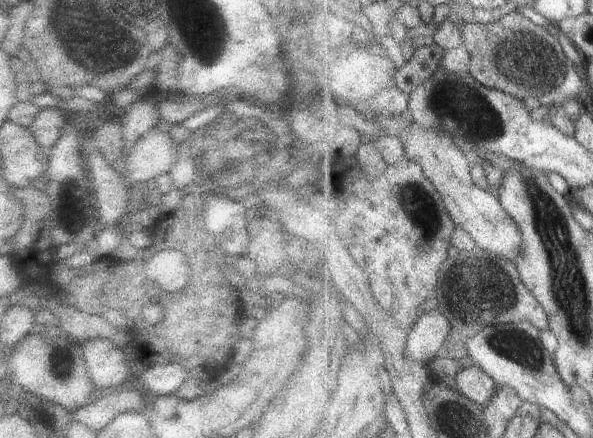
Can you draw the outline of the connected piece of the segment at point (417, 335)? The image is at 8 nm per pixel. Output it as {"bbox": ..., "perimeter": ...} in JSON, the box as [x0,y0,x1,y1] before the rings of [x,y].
{"bbox":[405,307,451,361],"perimeter":[[[436,307],[434,310],[424,312],[409,333],[405,343],[405,357],[415,361],[429,361],[437,356],[439,349],[449,341],[451,321],[443,315],[443,311]]]}

